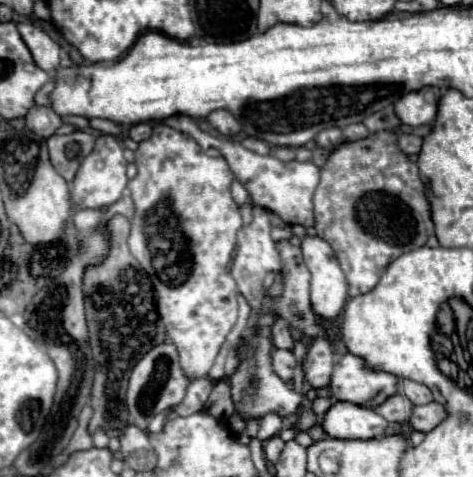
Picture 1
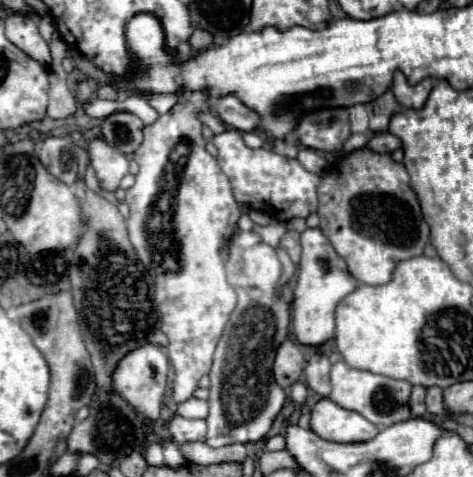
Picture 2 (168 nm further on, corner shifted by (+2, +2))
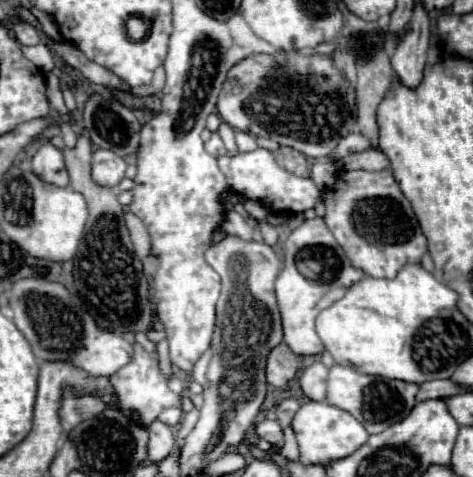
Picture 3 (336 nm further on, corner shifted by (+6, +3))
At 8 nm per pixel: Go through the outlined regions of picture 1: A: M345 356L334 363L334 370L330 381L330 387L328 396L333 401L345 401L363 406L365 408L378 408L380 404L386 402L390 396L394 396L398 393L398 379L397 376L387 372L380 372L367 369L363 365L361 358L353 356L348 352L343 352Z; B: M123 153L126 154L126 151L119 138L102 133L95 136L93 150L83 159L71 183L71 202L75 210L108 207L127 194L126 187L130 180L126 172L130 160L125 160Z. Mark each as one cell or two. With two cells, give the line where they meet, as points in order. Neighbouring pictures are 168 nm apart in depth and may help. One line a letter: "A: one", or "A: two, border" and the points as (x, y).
A: one
B: one

